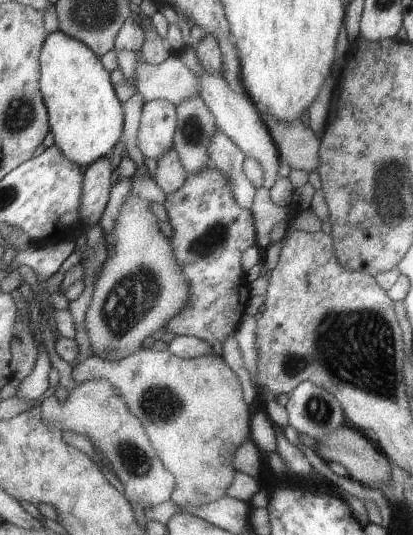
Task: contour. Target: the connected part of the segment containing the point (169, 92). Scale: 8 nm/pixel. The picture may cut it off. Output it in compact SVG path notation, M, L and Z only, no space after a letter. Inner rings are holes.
M141 52L135 53L135 86L136 92L145 101L163 99L181 104L189 98L200 96L199 76L191 70L180 56L169 56L169 61L151 66L141 60Z

